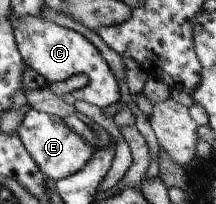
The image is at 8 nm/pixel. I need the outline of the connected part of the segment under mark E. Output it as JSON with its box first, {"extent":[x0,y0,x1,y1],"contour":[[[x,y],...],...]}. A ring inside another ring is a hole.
{"extent":[16,109,93,182],"contour":[[[32,109],[25,114],[19,126],[16,127],[16,133],[28,155],[48,181],[55,182],[76,173],[88,161],[93,152],[78,134],[62,125],[58,116]]]}

